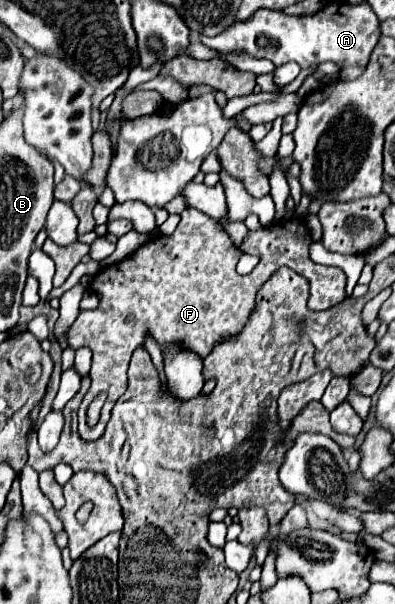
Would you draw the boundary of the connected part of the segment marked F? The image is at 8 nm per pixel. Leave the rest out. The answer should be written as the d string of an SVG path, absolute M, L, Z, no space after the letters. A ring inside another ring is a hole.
M186 208L181 213L181 223L173 235L155 235L131 257L97 273L91 289L101 297L99 307L80 310L71 329L67 343L73 349L87 345L93 351L91 389L79 407L79 435L83 439L99 439L109 421L115 401L127 388L127 368L131 353L143 345L145 331L149 331L159 345L169 341L183 341L187 349L197 353L211 353L211 349L227 335L239 333L249 313L255 307L257 289L279 269L291 267L309 279L311 297L309 309L323 311L343 301L345 273L339 267L323 267L311 261L309 245L311 235L302 217L292 217L269 225L267 229L251 231L243 243L243 251L257 255L261 261L249 275L235 271L235 249L229 235L217 227L217 221L204 213ZM107 393L97 425L87 425L87 405L99 395Z

